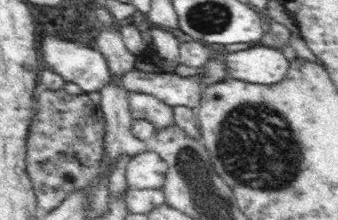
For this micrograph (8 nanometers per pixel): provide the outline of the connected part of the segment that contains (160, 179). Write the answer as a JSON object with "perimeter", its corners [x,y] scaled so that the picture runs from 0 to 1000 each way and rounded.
{"perimeter":[[[447,682],[393,709],[376,741],[376,845],[391,859],[470,859],[485,850],[497,755],[464,691]]]}

